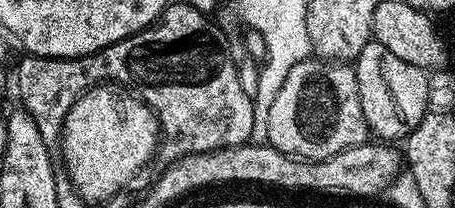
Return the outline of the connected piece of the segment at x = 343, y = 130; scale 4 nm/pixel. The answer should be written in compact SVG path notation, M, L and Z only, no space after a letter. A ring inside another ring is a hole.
M309 57L294 63L270 107L268 143L298 159L329 159L351 147L369 142L362 101L358 101L355 66L344 61Z

